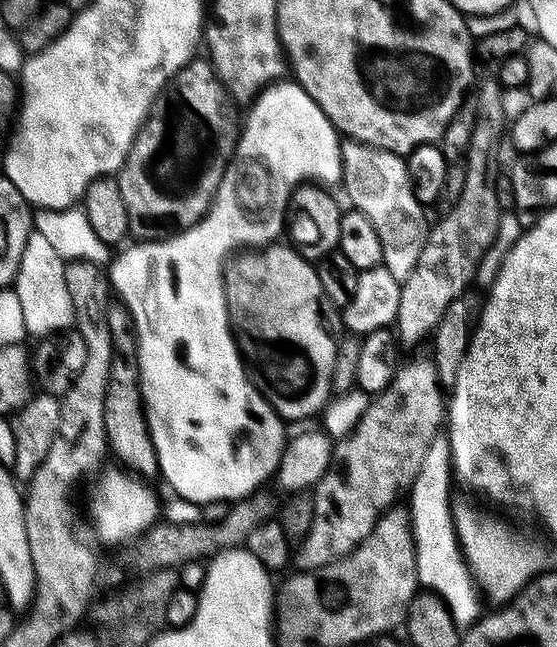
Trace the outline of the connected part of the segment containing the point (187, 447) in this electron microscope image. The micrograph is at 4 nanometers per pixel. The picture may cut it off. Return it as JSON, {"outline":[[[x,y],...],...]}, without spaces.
{"outline":[[[277,82],[269,84],[255,100],[251,101],[248,112],[248,120],[243,125],[240,133],[240,141],[236,144],[236,154],[232,161],[228,163],[228,168],[224,171],[224,177],[220,183],[220,189],[212,199],[212,207],[194,226],[185,228],[182,232],[177,232],[174,236],[168,236],[165,240],[146,240],[133,243],[133,248],[128,248],[125,252],[117,251],[110,264],[110,288],[113,293],[118,295],[119,303],[128,307],[128,312],[132,315],[132,320],[136,323],[136,356],[140,360],[140,393],[144,399],[144,416],[148,420],[150,438],[154,442],[154,450],[158,454],[159,475],[164,476],[164,480],[173,488],[175,495],[189,502],[203,506],[215,500],[226,500],[235,502],[241,497],[249,496],[252,492],[261,487],[262,482],[268,475],[270,477],[277,471],[280,465],[280,458],[286,445],[286,435],[284,436],[285,425],[281,417],[277,416],[271,404],[265,400],[264,395],[257,390],[252,382],[249,369],[240,361],[240,352],[236,349],[237,337],[228,318],[228,303],[224,297],[224,270],[226,261],[233,254],[241,250],[255,250],[263,248],[281,239],[282,233],[286,228],[286,213],[290,208],[290,197],[297,188],[305,182],[315,182],[320,186],[339,185],[344,179],[342,170],[342,158],[340,157],[341,137],[338,135],[335,126],[322,114],[322,110],[306,94],[306,90],[295,82]]]}

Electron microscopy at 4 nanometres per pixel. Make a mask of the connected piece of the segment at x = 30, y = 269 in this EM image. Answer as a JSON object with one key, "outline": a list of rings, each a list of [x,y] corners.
{"outline":[[[35,230],[22,250],[22,262],[14,281],[14,289],[22,306],[22,317],[29,337],[43,338],[73,327],[76,315],[74,302],[70,302],[70,290],[66,290],[64,259]]]}

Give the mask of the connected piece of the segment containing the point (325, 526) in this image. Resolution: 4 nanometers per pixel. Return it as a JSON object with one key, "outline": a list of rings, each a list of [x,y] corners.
{"outline":[[[431,358],[412,360],[409,364],[401,363],[388,389],[369,403],[352,432],[335,445],[335,459],[328,472],[314,487],[314,526],[310,526],[310,534],[295,549],[295,567],[300,570],[321,568],[356,549],[374,530],[381,516],[399,501],[396,499],[400,492],[407,493],[412,487],[431,439],[441,431],[445,420],[446,392],[436,376],[436,367]]]}

